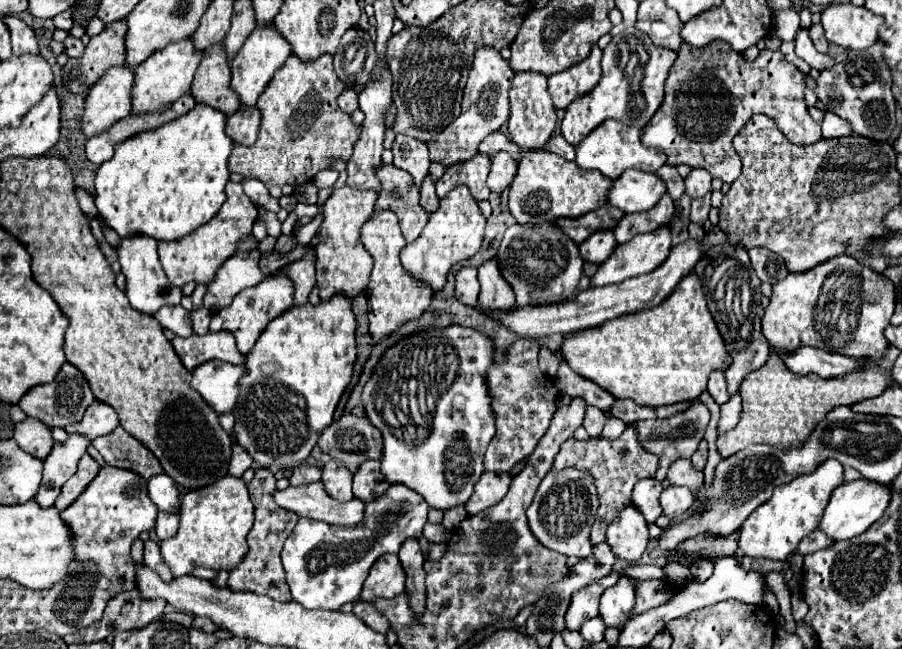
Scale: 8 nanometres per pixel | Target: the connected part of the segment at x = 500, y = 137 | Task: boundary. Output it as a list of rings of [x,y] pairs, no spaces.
[[[493,132],[493,134],[489,134],[489,136],[479,144],[479,152],[487,154],[487,156],[497,154],[499,150],[509,152],[515,160],[521,158],[521,156],[519,156],[519,148],[515,148],[515,144],[513,144],[503,132]]]

